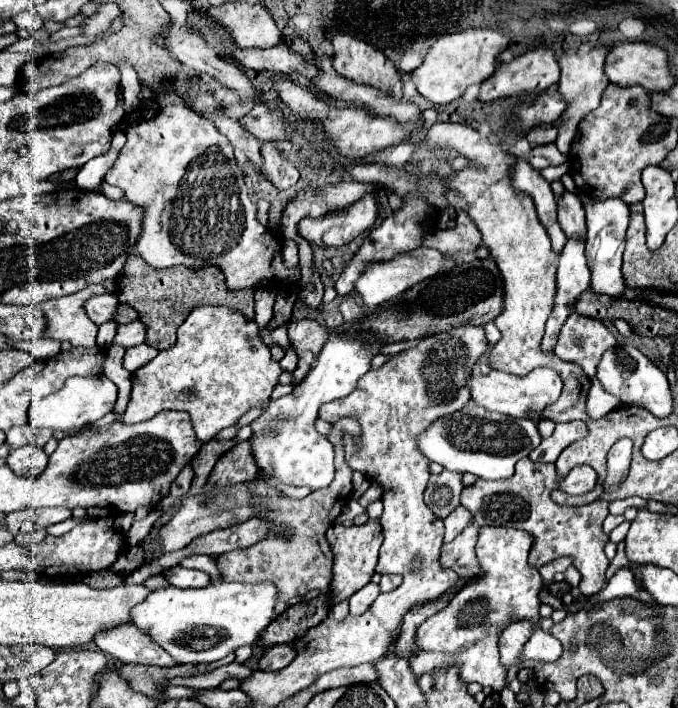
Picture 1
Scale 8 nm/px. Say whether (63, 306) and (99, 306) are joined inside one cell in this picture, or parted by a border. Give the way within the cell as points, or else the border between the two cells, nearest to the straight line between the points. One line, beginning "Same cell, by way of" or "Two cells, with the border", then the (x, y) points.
Two cells, with the border (99, 326), (89, 319), (84, 306), (89, 299), (109, 294)

